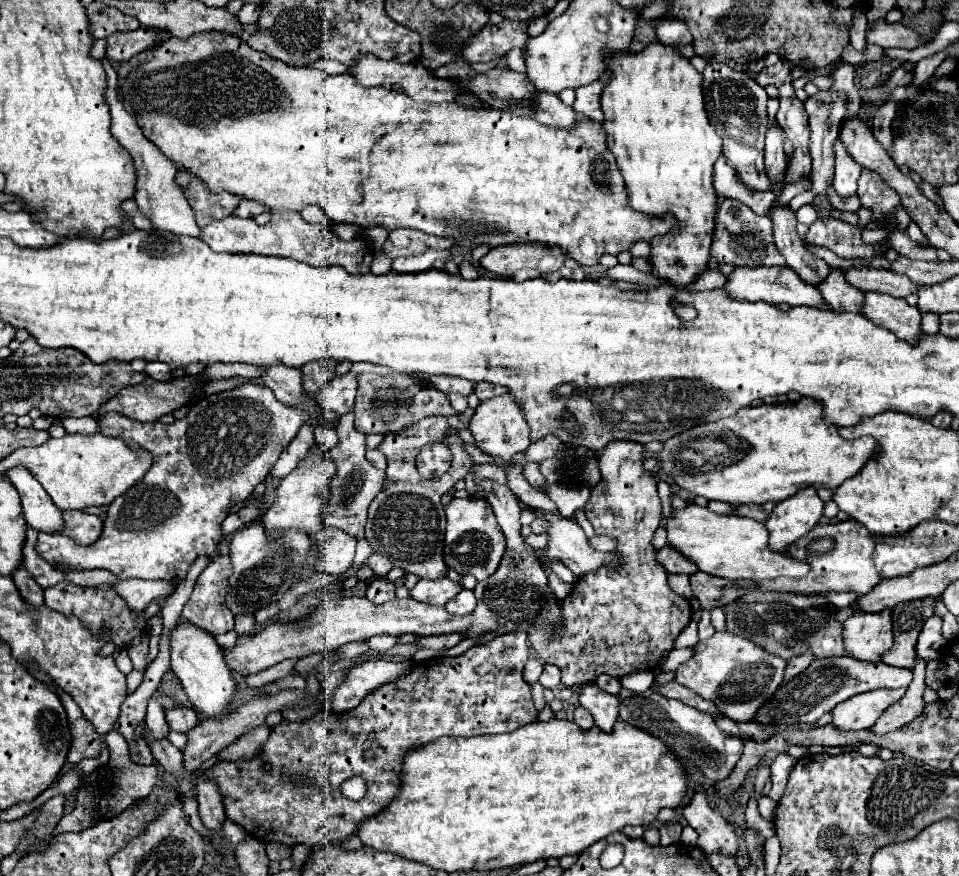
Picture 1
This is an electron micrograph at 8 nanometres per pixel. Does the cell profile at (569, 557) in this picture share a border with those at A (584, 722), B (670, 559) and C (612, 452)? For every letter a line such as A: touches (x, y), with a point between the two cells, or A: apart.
A: apart
B: apart
C: touches (603, 565)

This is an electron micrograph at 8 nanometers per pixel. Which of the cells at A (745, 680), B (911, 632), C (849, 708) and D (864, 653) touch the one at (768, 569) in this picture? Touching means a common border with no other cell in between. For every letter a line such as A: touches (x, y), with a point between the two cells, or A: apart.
A: apart
B: apart
C: apart
D: apart

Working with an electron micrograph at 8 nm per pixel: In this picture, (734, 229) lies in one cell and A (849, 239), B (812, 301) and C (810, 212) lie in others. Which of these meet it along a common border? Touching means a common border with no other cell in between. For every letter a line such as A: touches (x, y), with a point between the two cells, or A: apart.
A: apart
B: touches (760, 266)
C: apart

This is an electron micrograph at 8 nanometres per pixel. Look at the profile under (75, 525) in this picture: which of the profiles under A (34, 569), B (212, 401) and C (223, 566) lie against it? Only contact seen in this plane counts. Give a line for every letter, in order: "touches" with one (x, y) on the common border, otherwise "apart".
A: apart
B: touches (82, 544)
C: apart

